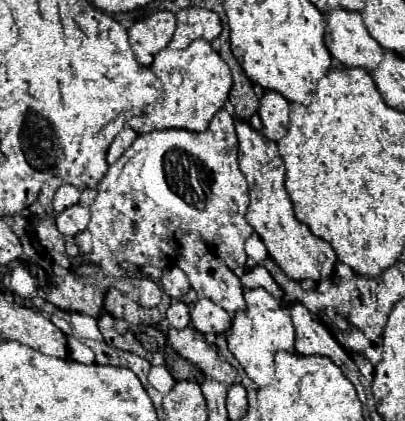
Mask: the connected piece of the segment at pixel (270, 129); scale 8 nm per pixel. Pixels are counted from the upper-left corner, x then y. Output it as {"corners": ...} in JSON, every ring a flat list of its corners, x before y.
{"corners":[[266,92,264,94,258,114,264,122,264,134,270,140,280,142,280,138,284,138,288,134,290,110,292,110,290,102,284,96,280,96,278,92]]}

